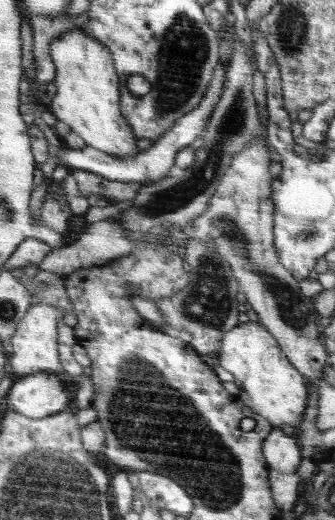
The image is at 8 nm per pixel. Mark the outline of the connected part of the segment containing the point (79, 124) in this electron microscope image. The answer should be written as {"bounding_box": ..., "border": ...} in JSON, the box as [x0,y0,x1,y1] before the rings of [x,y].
{"bounding_box":[48,27,141,156],"border":[[[75,27],[66,30],[52,40],[50,46],[50,56],[56,67],[56,76],[53,80],[57,86],[56,94],[48,106],[60,122],[65,122],[70,127],[71,132],[78,134],[86,142],[87,146],[101,150],[112,156],[136,156],[141,154],[138,148],[138,137],[132,129],[129,121],[120,111],[120,80],[114,68],[112,53],[104,44],[94,40],[84,27]]]}

